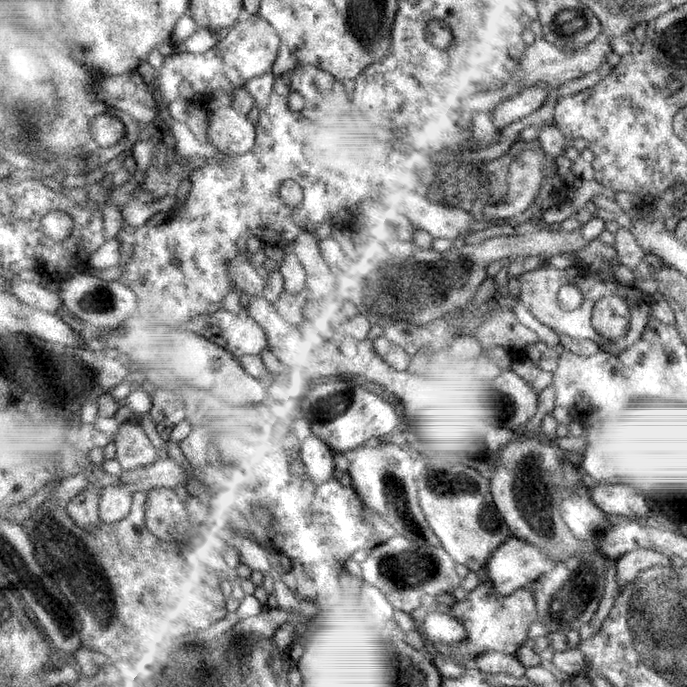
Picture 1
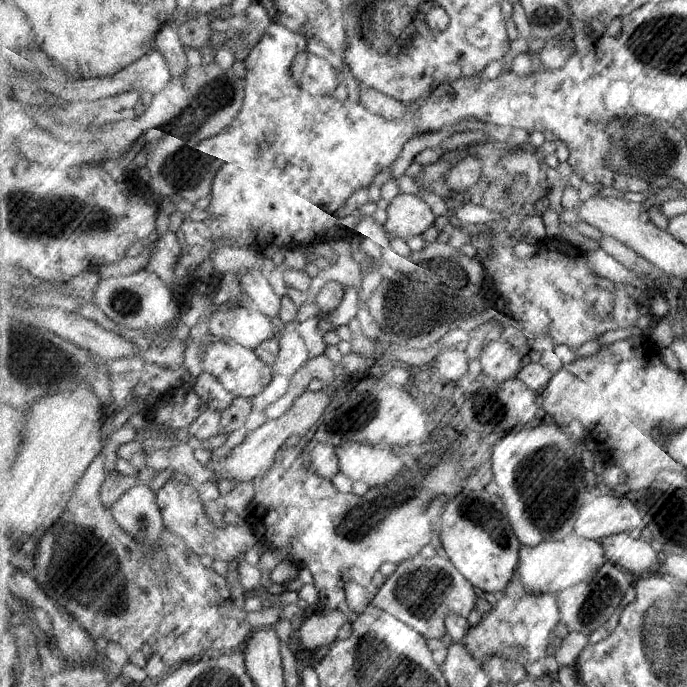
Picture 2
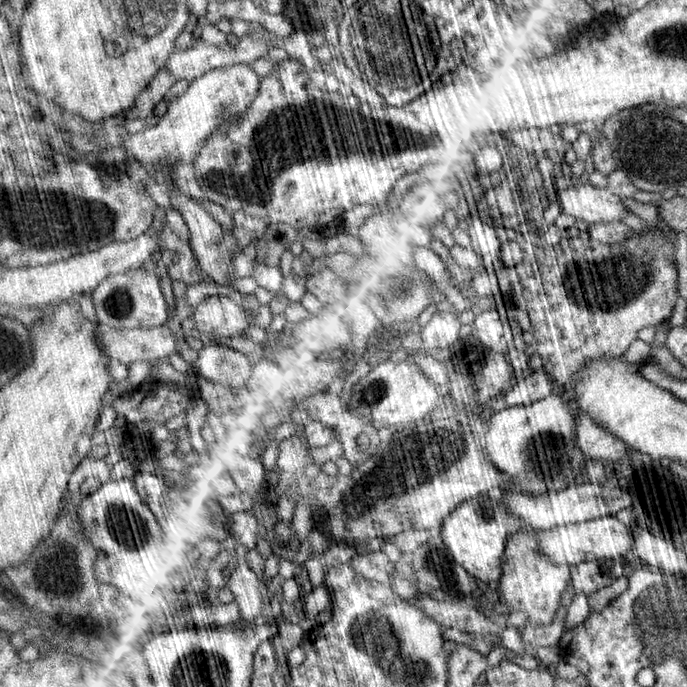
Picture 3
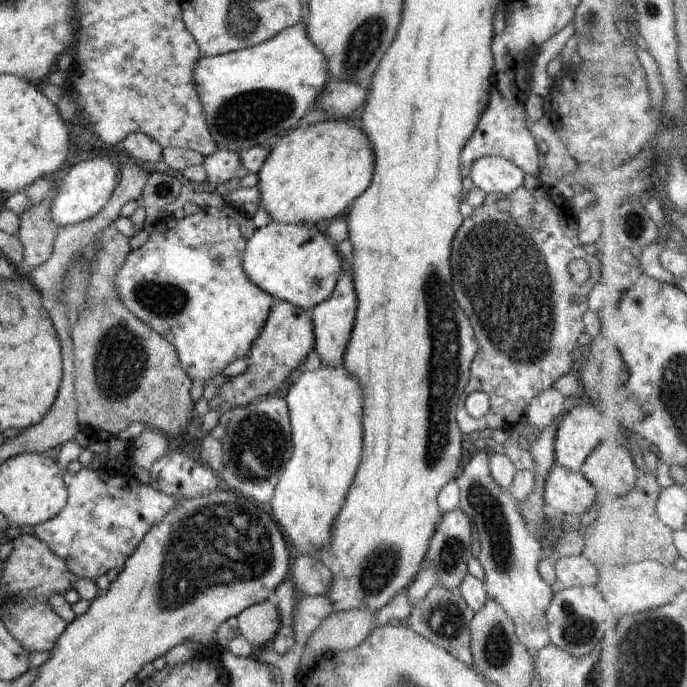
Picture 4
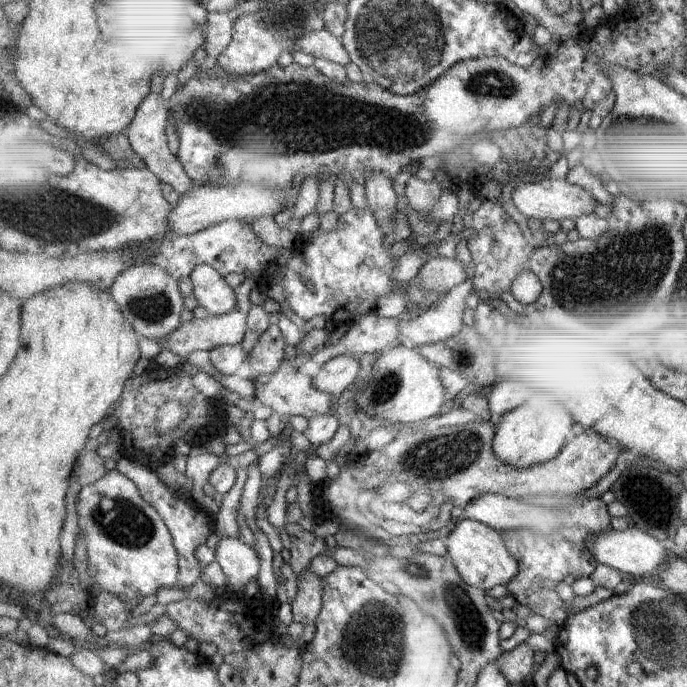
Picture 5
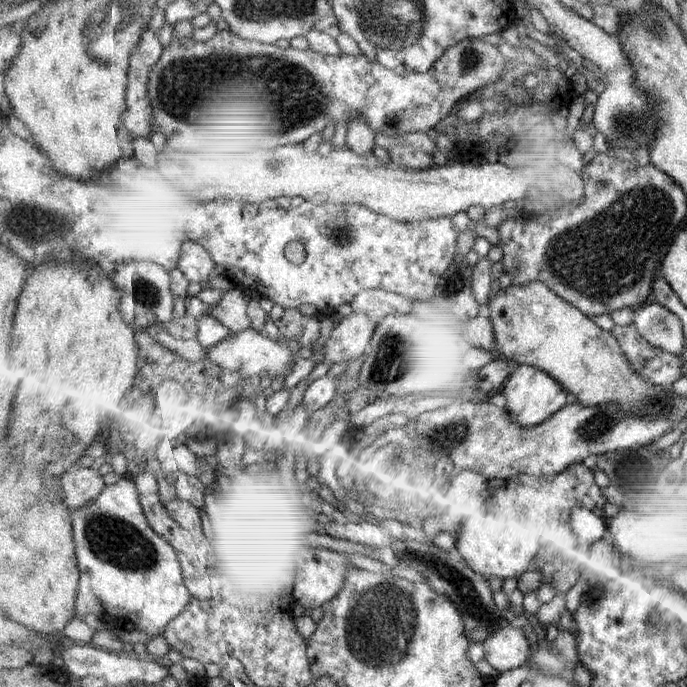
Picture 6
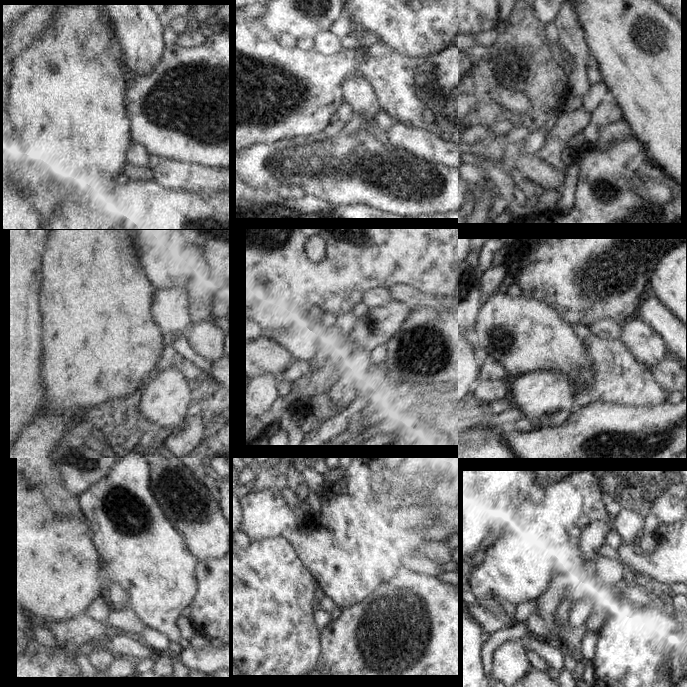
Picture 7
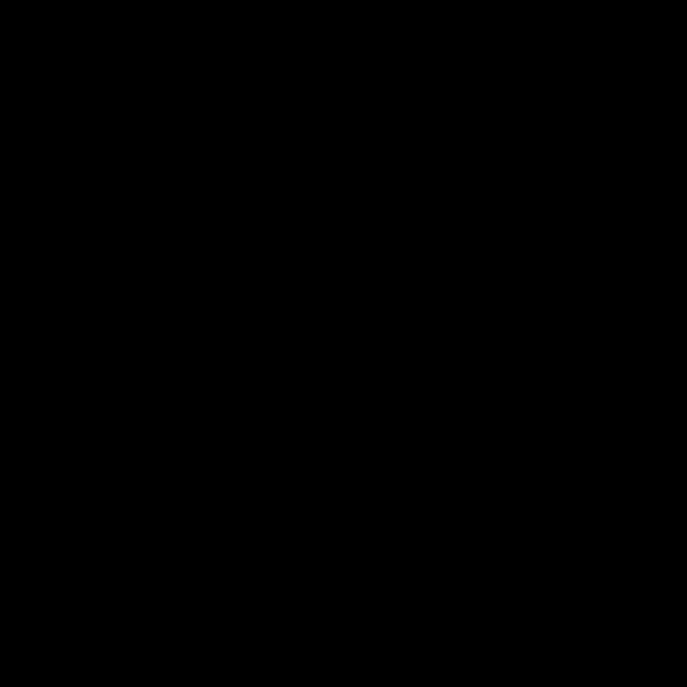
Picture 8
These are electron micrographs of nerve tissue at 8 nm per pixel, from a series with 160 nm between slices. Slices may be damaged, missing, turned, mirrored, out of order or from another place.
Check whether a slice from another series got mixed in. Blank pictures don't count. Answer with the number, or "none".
4

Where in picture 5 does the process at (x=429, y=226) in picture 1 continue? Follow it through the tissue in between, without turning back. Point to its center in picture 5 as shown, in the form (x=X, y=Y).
(x=421, y=195)

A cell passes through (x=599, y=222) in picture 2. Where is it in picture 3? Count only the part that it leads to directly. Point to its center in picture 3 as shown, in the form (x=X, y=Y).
(x=597, y=206)

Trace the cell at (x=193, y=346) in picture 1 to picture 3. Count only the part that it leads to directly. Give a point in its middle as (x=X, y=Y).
(x=221, y=365)

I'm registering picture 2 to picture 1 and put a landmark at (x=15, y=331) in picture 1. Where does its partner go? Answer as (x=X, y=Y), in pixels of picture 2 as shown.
(x=33, y=332)

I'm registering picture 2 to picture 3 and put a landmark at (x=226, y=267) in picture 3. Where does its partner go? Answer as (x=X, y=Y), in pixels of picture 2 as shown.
(x=244, y=269)

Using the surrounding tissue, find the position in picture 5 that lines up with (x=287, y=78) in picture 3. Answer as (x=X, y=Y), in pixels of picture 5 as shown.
(x=291, y=71)

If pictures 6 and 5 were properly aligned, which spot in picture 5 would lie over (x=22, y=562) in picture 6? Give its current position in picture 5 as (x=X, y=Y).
(x=13, y=544)

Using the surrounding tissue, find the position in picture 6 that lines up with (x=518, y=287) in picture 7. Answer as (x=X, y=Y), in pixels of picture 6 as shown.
(x=518, y=265)

